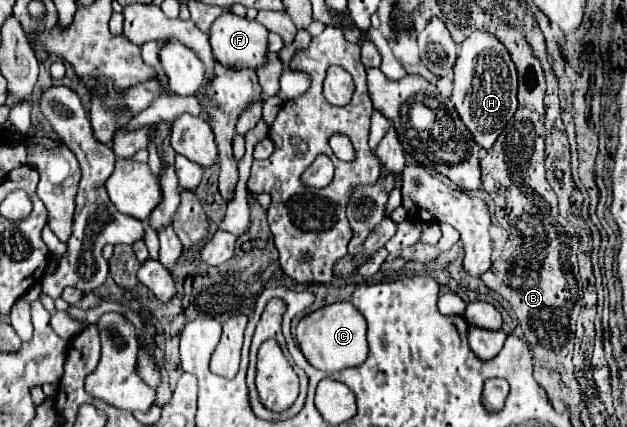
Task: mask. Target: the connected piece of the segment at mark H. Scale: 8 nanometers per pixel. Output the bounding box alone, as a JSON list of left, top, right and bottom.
[451,30,517,150]

